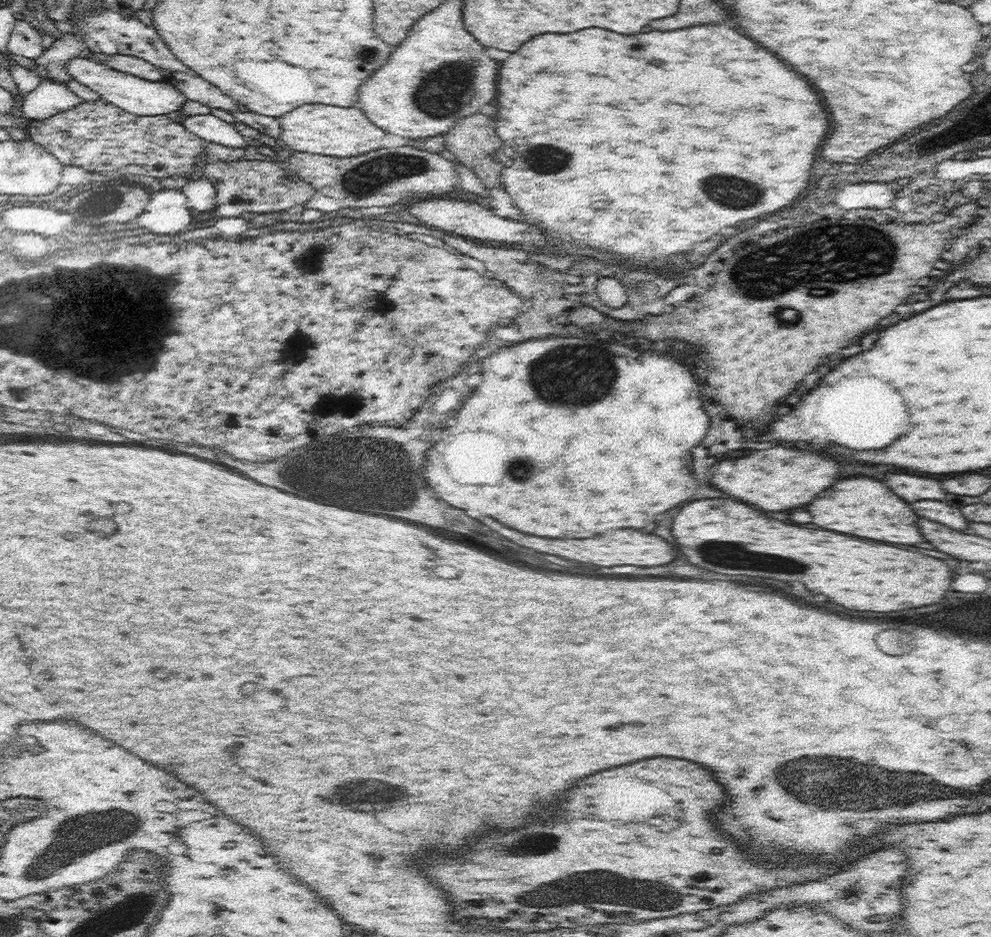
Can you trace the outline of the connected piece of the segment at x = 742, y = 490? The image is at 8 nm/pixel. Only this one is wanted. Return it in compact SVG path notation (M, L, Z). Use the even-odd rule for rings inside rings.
M764 452L738 458L738 460L724 460L710 468L710 484L720 488L722 492L732 494L734 498L746 500L750 504L760 506L762 510L780 512L788 508L796 508L800 504L808 504L816 500L816 496L828 490L838 480L838 464L830 458L822 458L818 454L800 452L798 456L790 458L788 462L774 462L768 456L760 458Z

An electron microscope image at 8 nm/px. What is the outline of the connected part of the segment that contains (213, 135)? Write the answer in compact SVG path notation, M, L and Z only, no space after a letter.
M211 113L202 114L202 116L182 117L179 120L188 129L188 132L207 142L216 142L216 144L232 148L244 148L246 146L244 137L234 129L232 123L222 121Z

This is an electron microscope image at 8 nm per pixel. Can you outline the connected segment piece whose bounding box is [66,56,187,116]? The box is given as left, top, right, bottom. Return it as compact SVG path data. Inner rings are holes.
M81 56L72 58L66 67L74 80L97 92L102 99L135 116L175 115L187 100L183 94L180 94L164 80L150 82L133 74L120 72L104 63L96 62L94 59Z

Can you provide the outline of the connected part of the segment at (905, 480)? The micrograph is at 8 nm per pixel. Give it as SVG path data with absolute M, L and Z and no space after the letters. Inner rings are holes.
M886 474L888 486L906 502L916 502L916 500L942 500L944 490L940 488L940 482L934 478L924 478L924 476L910 476L910 474Z

